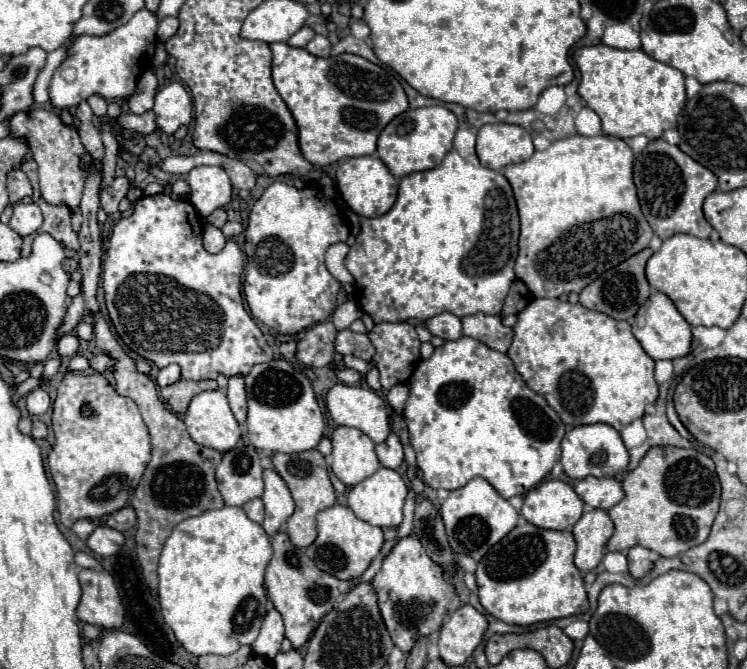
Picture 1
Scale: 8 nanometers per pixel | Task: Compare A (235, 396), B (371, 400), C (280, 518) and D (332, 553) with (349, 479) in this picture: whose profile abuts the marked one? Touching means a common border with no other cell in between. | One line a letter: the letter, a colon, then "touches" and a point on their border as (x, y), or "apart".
A: apart
B: touches (357, 429)
C: apart
D: apart

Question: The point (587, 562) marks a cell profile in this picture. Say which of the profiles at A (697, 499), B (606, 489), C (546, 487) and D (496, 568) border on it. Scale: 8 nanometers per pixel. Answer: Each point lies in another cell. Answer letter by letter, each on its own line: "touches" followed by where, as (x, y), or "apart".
A: touches (613, 529)
B: touches (595, 508)
C: touches (578, 519)
D: touches (574, 553)

